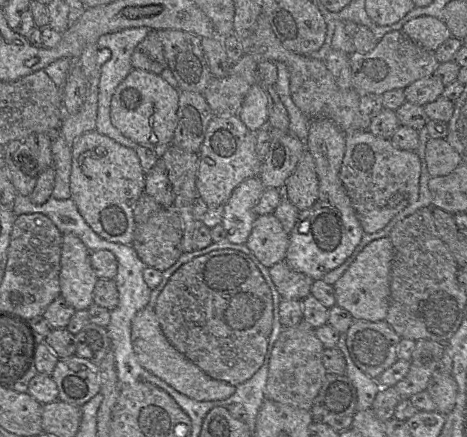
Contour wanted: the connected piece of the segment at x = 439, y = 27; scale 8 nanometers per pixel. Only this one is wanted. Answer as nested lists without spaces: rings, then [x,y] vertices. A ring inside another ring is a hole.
[[[432,16],[414,18],[404,24],[402,31],[416,43],[433,51],[451,37],[444,20]]]

